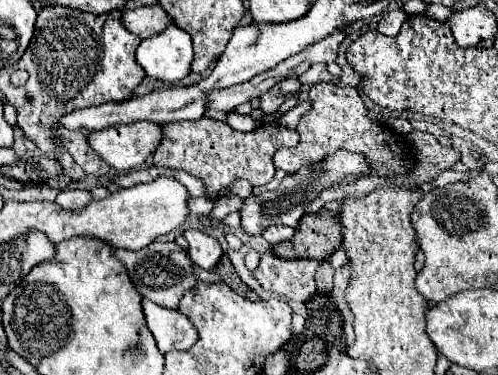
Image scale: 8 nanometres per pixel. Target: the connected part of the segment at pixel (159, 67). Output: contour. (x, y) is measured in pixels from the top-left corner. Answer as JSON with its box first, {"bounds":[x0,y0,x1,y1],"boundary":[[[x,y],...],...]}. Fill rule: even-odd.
{"bounds":[136,23,192,83],"boundary":[[[170,23],[162,33],[140,41],[136,59],[148,77],[176,83],[190,71],[192,39],[186,31]]]}

